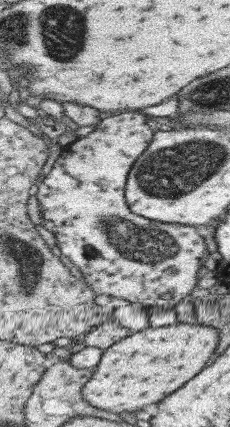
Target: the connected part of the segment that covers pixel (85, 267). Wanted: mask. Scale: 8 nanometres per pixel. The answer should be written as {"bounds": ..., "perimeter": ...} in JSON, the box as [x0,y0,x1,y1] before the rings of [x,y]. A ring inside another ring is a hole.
{"bounds":[35,111,208,306],"perimeter":[[[134,111],[104,118],[90,134],[61,148],[60,156],[40,181],[35,194],[40,206],[40,225],[54,235],[61,258],[84,280],[88,290],[95,295],[114,296],[144,306],[165,299],[182,300],[197,284],[196,272],[208,256],[204,235],[196,227],[148,220],[132,214],[126,204],[124,189],[128,171],[153,137],[146,120],[145,115]]]}

